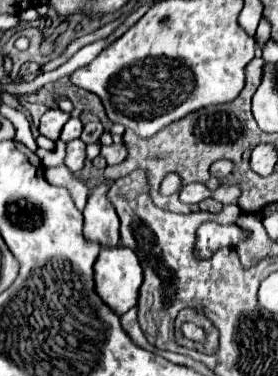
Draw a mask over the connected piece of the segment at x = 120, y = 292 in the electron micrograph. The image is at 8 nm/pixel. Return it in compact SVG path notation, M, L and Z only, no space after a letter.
M103 247L95 261L95 293L113 309L127 313L137 305L137 293L143 283L143 269L137 255L127 247Z

